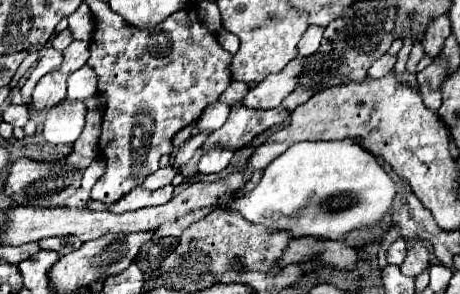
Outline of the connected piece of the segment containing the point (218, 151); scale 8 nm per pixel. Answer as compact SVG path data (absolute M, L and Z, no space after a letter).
M211 146L209 150L203 152L201 160L199 160L199 172L201 174L219 174L221 170L225 170L233 158L235 150L231 148L223 148L223 146Z

